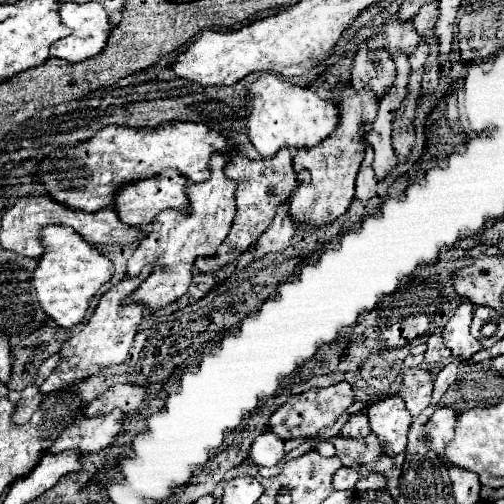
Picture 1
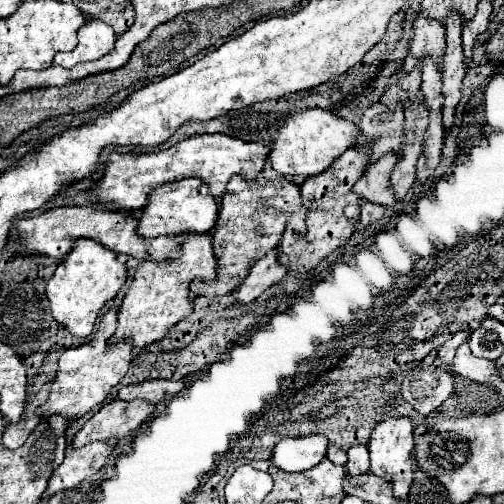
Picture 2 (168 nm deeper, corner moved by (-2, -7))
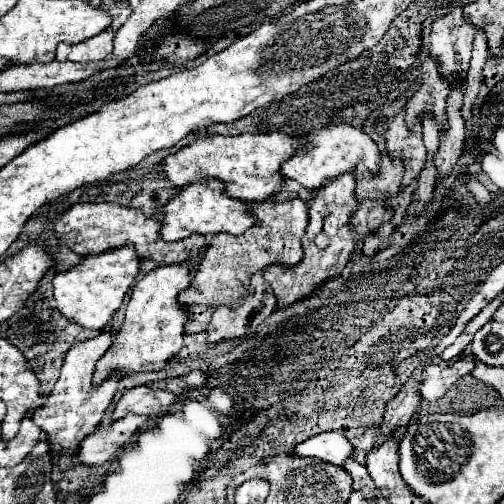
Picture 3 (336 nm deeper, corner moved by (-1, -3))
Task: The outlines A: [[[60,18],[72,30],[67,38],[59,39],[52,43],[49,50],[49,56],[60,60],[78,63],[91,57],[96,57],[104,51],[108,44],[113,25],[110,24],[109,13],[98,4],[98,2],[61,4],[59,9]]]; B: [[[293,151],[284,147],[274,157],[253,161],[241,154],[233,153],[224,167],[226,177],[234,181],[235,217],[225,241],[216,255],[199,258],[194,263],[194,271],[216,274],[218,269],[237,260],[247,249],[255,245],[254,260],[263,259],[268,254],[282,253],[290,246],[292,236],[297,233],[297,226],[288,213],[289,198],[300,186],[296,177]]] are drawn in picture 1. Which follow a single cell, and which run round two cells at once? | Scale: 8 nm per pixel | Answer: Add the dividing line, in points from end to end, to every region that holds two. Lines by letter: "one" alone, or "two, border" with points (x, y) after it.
A: one
B: two, border (286, 203), (284, 202), (276, 210), (271, 223), (255, 244)

